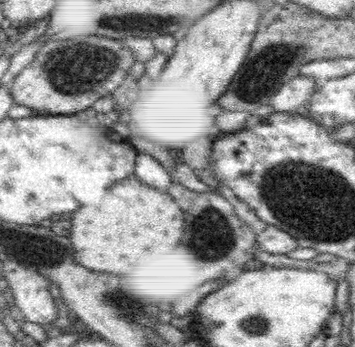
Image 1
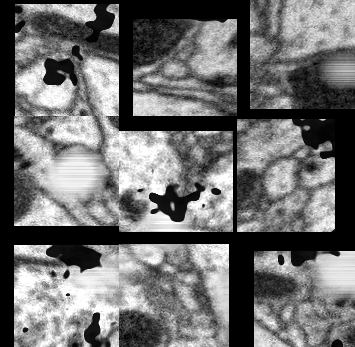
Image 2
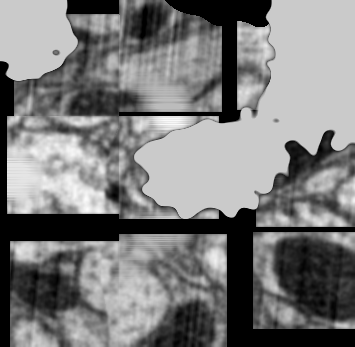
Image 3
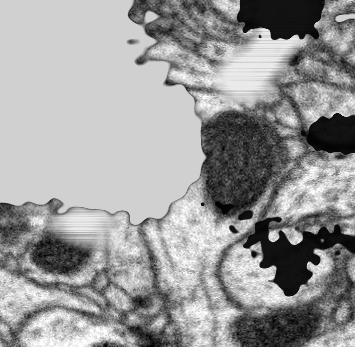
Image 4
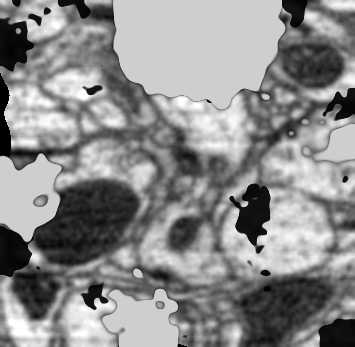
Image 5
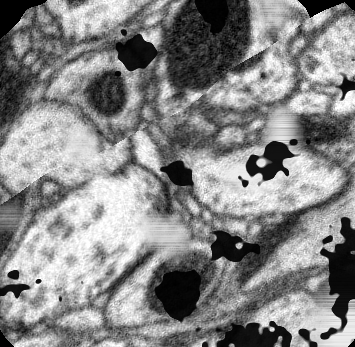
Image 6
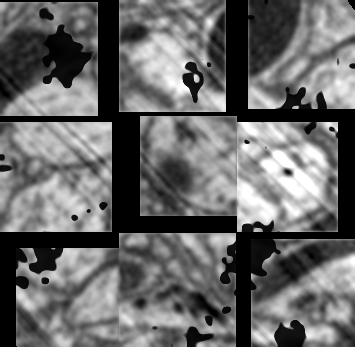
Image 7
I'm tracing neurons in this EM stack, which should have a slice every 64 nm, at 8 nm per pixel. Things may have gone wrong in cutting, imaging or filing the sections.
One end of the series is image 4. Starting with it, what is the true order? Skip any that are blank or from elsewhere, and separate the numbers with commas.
4, 7, 2, 5, 6, 1, 3

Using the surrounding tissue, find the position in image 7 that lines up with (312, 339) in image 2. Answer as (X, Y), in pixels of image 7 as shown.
(181, 249)

